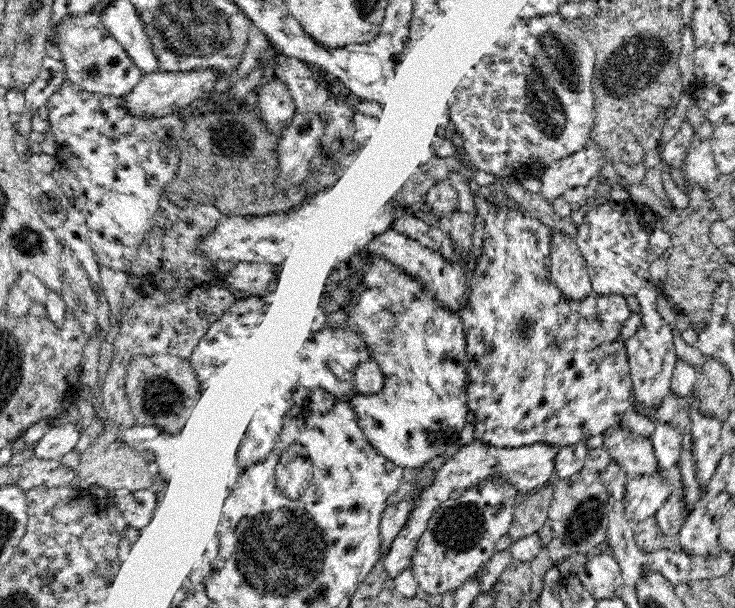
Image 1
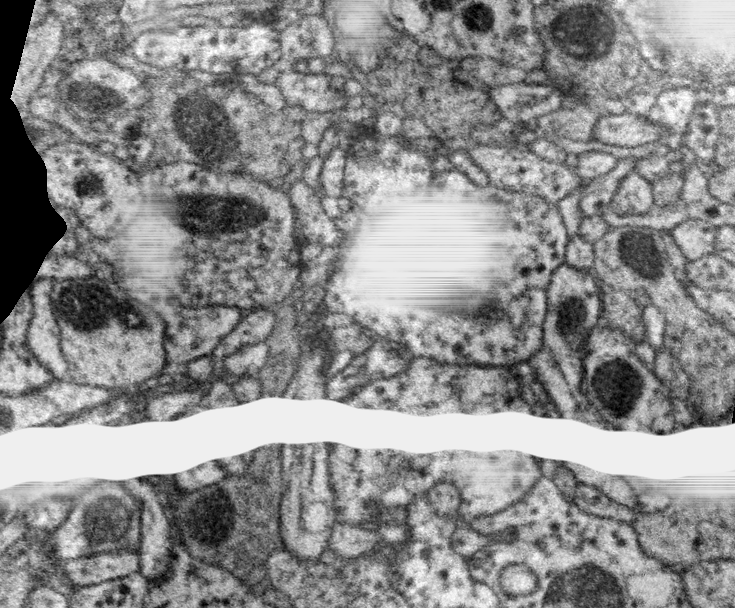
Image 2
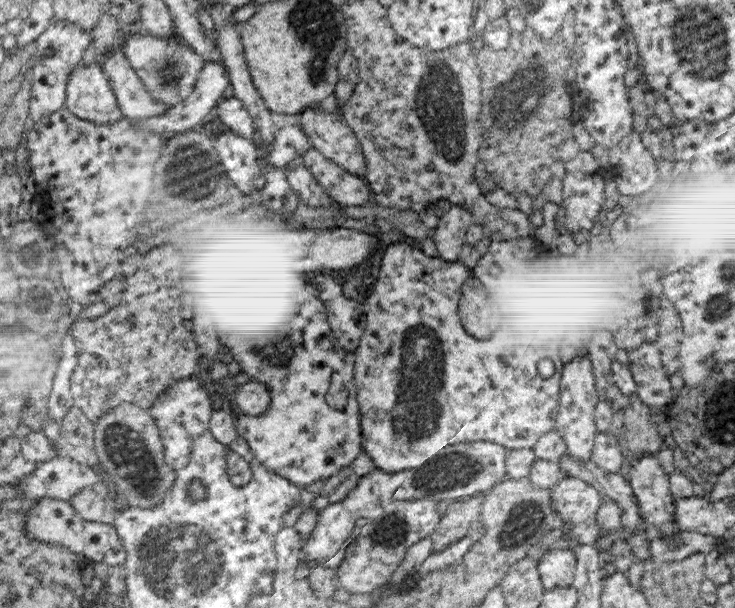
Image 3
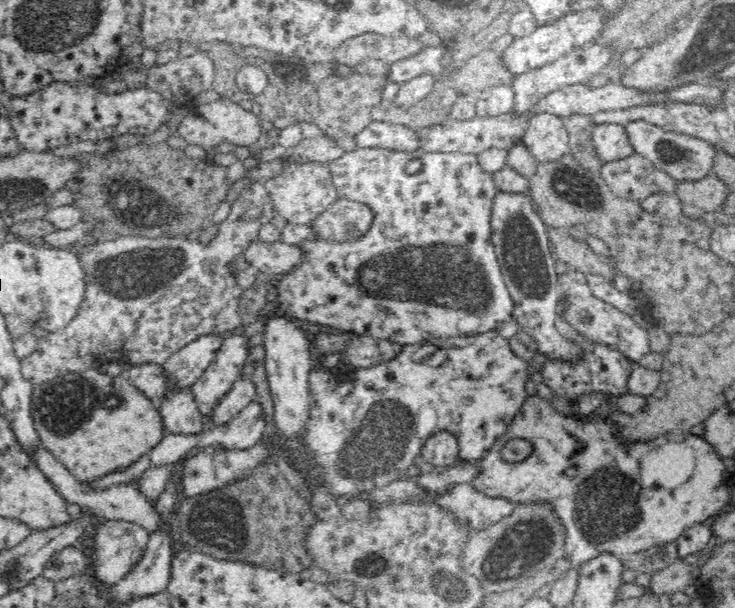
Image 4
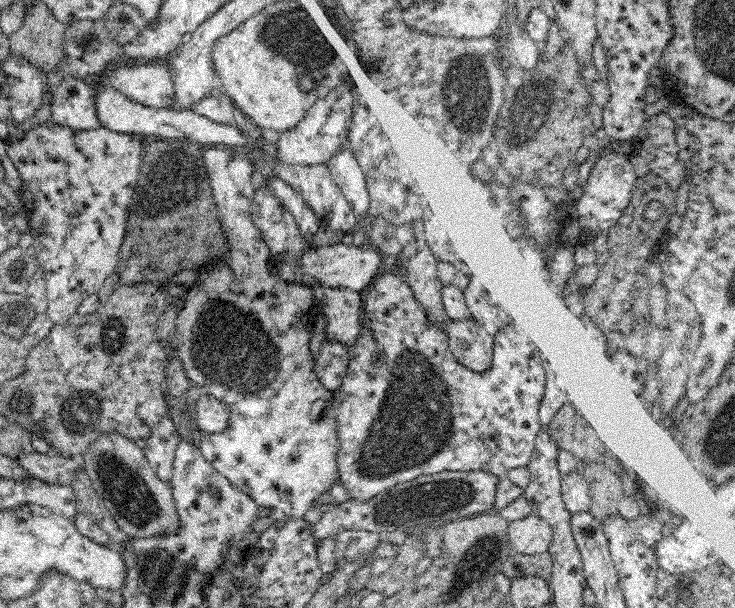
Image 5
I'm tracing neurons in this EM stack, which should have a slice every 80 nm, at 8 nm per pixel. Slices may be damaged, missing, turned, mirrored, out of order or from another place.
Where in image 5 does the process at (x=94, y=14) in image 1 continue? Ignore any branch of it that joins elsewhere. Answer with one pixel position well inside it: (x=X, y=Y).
(x=74, y=102)

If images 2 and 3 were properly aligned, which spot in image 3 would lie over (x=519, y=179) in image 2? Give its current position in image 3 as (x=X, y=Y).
(x=569, y=387)

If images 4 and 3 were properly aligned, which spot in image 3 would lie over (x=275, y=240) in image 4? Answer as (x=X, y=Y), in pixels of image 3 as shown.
(x=464, y=245)

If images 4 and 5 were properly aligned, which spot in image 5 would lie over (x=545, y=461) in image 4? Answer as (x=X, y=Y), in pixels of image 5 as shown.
(x=205, y=520)

